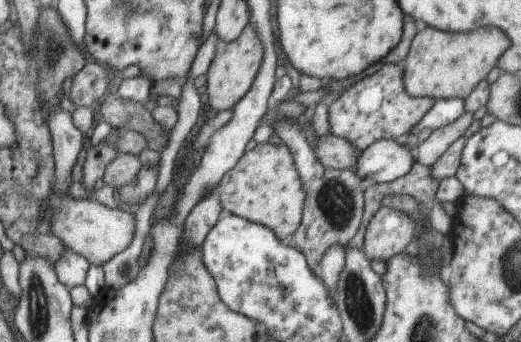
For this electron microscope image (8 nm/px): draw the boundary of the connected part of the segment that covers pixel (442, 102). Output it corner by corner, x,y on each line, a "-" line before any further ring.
462,98
436,99
434,108
422,117
422,120
411,130
411,134
418,134
424,128
436,130
456,122
465,113
466,104

